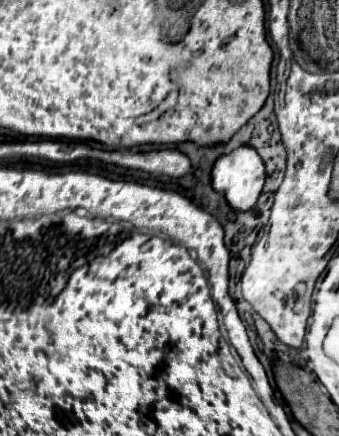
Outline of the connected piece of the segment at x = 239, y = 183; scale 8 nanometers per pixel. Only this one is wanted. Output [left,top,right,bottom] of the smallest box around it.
[213,146,265,212]

